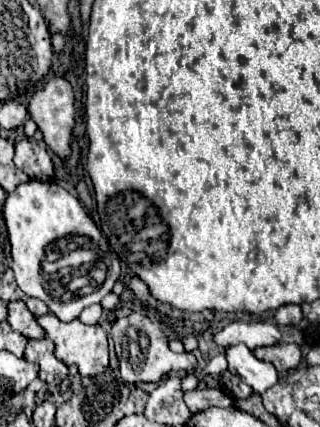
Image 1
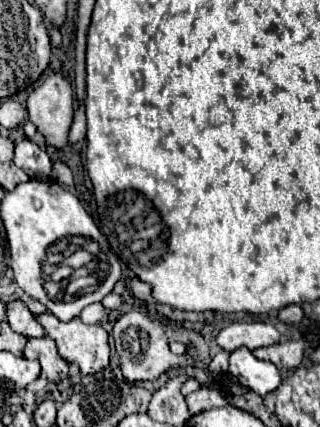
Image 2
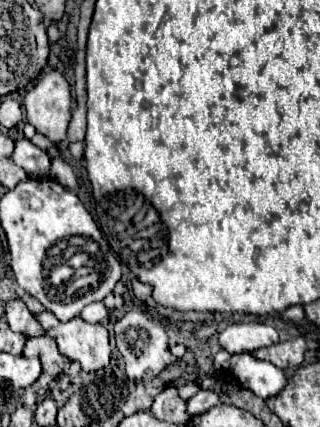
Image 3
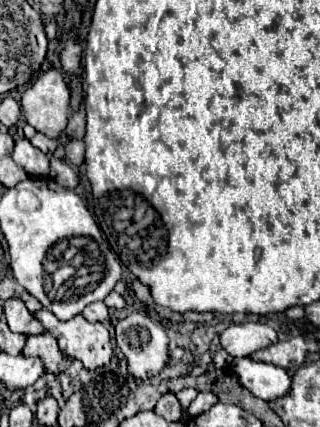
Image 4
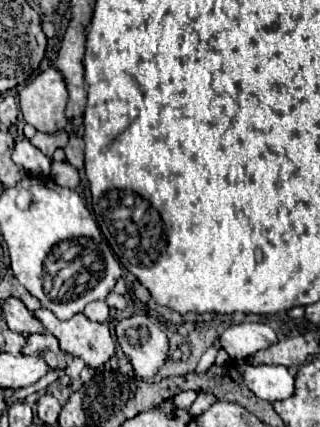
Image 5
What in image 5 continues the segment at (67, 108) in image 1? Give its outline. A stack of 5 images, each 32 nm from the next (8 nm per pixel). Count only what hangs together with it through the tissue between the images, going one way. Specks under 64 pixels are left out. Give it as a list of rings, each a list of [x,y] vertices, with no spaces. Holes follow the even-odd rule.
[[[46,68],[36,74],[20,90],[20,112],[28,124],[40,132],[56,132],[68,124],[64,108],[68,92],[64,78],[56,68]]]

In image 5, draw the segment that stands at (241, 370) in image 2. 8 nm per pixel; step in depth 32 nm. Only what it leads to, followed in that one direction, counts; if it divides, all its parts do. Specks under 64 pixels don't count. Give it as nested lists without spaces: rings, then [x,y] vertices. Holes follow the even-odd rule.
[[[240,360],[238,366],[244,370],[246,386],[260,398],[268,402],[286,400],[294,396],[294,376],[284,366],[252,366],[246,360]]]

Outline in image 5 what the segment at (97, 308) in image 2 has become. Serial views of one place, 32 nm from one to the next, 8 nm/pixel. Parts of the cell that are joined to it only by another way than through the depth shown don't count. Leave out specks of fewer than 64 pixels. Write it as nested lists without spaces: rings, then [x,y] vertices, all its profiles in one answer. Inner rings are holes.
[[[102,300],[90,302],[90,304],[84,308],[84,314],[86,314],[92,322],[106,322],[106,320],[108,320],[108,304],[102,302]]]

